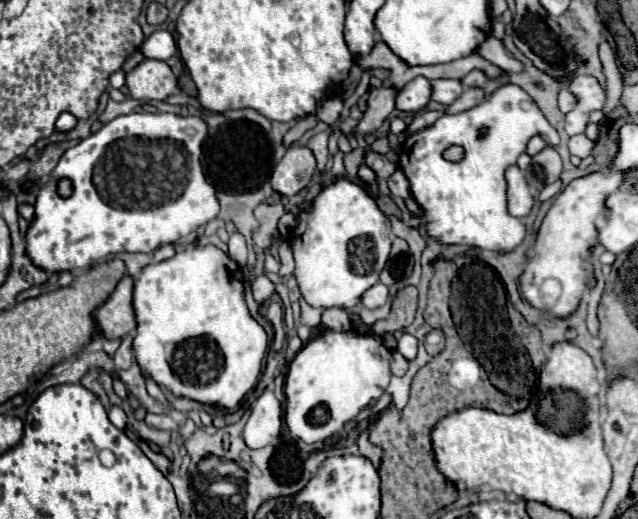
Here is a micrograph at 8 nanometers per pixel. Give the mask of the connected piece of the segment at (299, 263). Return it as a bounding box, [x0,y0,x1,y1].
[289,178,391,308]

